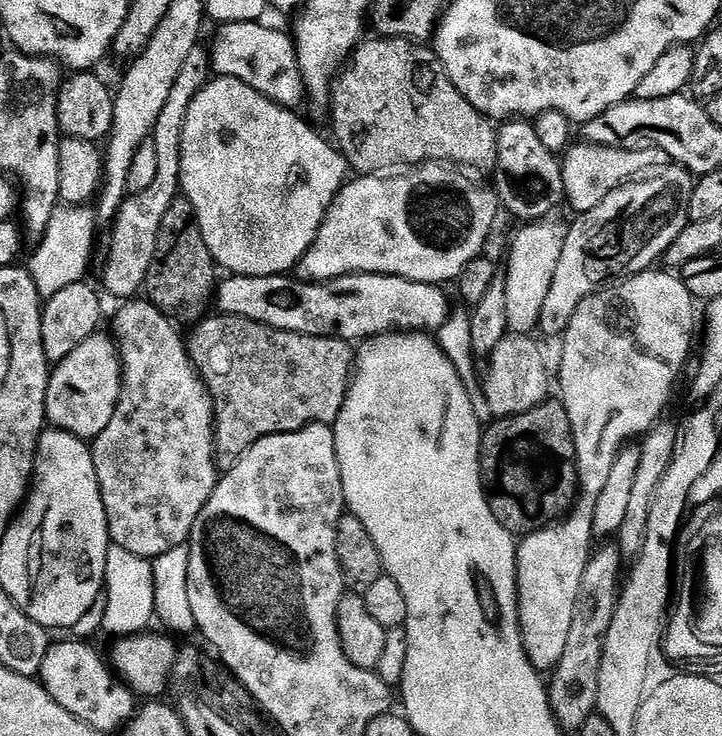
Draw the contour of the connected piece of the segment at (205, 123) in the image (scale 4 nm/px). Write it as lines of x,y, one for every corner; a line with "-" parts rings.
216,76
209,79
195,97
187,101
184,108
184,125
180,134
180,182
182,196
188,199
192,212
196,215
194,228
199,233
199,243
204,244
211,259
225,268
225,273
233,276
283,276
291,273
299,265
301,258
308,253
308,248
316,240
320,224
328,212
328,205
336,198
336,193
344,187
350,165
340,153
339,148
328,144
291,108
283,108
272,100
266,99
258,90
246,86
238,78

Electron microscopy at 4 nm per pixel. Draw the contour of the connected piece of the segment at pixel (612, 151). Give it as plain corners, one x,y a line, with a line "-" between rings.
579,143
574,145
572,149
569,147
563,153
565,156
562,156
560,166
562,196
565,196
572,203
573,213
577,214
588,211
592,207
598,207
602,198
606,198
606,194
610,194
621,184
629,183
633,178
639,177
644,172
640,164
644,164
647,151
636,150
631,152
631,147
628,146
607,148
601,144

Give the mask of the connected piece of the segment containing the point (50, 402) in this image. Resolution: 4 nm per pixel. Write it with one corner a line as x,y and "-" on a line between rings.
95,334
85,338
67,357
51,369
44,410
53,429
69,432
91,442
106,428
120,396
120,353
111,335

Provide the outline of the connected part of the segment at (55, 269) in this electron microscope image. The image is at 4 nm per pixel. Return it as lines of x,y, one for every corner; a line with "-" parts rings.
57,206
43,236
39,237
36,249
28,260
30,283
41,297
50,297
58,290
71,284
79,285
84,271
88,268
88,258
92,254
92,234
98,222
95,211
88,206

